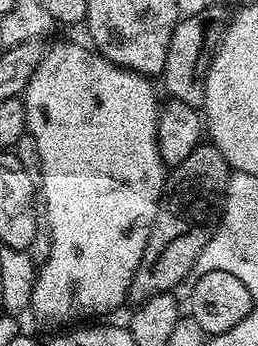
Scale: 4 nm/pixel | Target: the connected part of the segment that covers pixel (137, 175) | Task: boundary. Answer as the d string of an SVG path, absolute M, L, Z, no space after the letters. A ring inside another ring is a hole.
M60 41L57 45L49 44L45 48L42 63L38 63L38 71L34 71L30 83L24 88L22 94L26 107L27 132L34 139L34 143L38 143L42 208L48 212L50 235L52 236L50 255L39 266L38 276L33 283L30 309L31 312L36 312L46 324L60 325L56 327L68 327L73 323L83 322L85 319L96 319L99 318L96 317L99 313L108 313L111 309L118 308L120 304L125 304L128 288L134 279L134 271L142 259L142 251L146 251L146 239L150 239L150 231L154 227L154 219L158 215L158 207L161 197L164 196L164 182L166 180L166 166L156 138L161 106L158 101L156 105L156 93L152 90L151 83L148 82L151 80L145 74L123 69L122 66L107 61L101 53L95 52L87 44L85 45L75 45L72 41Z

